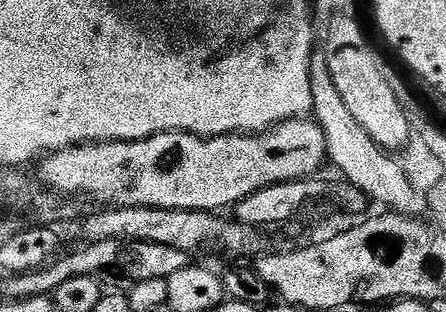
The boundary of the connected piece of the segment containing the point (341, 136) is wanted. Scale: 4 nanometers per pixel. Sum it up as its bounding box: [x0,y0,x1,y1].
[311,49,427,216]

